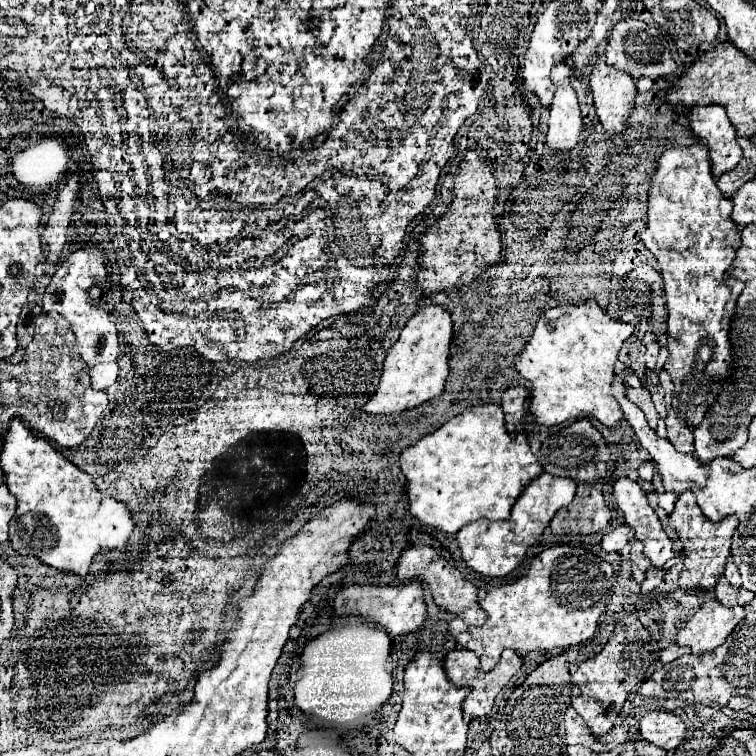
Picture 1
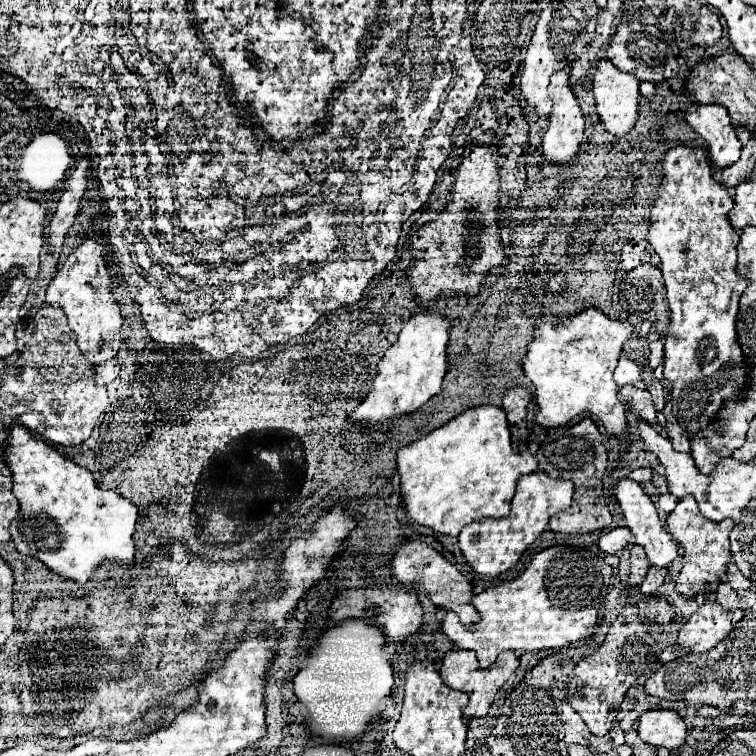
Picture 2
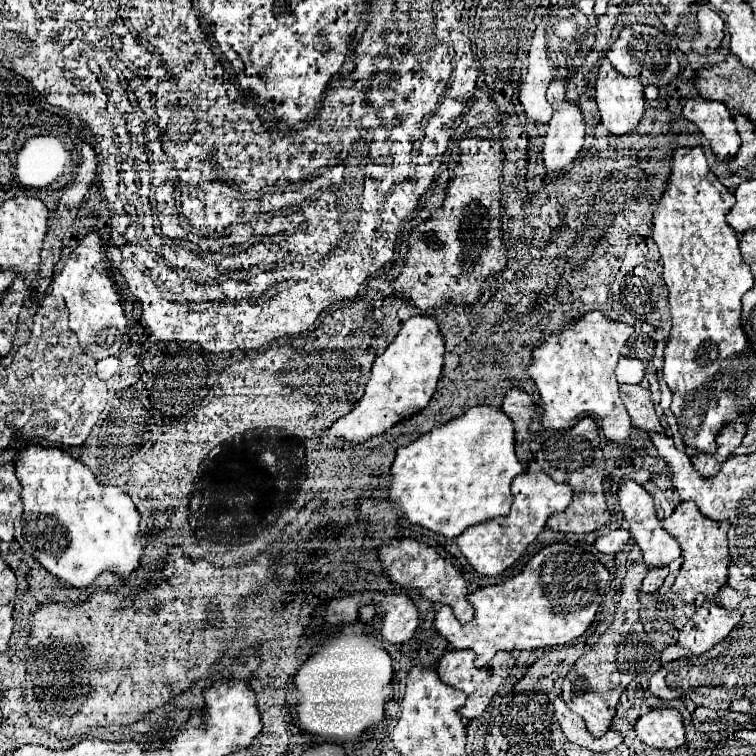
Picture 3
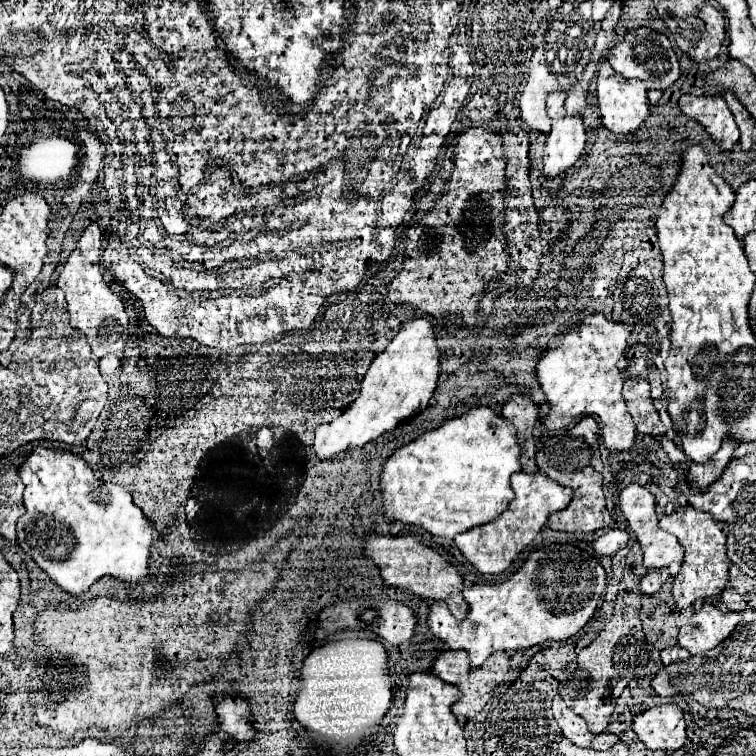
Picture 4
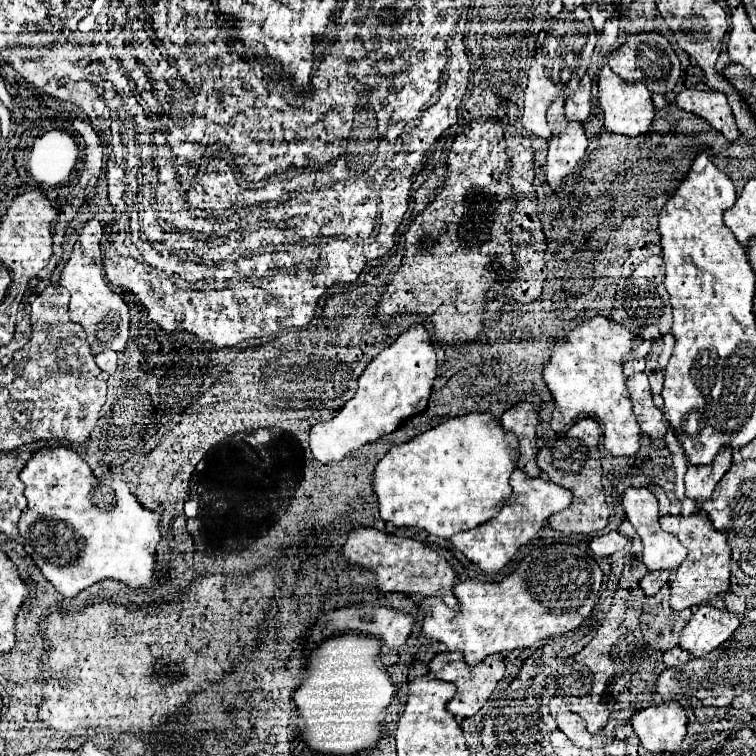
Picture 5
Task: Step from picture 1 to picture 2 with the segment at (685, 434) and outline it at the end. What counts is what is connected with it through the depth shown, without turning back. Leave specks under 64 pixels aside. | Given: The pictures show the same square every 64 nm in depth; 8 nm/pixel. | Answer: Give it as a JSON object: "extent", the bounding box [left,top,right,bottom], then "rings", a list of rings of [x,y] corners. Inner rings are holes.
{"extent":[666,418,690,452],"rings":[[[668,418],[666,432],[678,452],[690,452],[690,436],[682,430],[682,426],[676,422],[676,418]]]}

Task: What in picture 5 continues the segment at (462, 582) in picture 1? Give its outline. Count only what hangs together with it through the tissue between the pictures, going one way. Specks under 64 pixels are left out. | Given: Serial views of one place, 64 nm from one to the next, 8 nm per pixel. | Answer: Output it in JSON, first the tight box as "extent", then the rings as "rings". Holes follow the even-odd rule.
{"extent":[342,530,460,610],"rings":[[[354,530],[344,548],[342,554],[360,566],[366,566],[372,570],[378,578],[378,588],[384,592],[400,592],[406,594],[424,594],[424,596],[440,597],[452,610],[460,610],[460,604],[454,598],[454,584],[458,582],[456,572],[450,568],[450,564],[438,556],[432,548],[428,548],[422,542],[416,542],[414,538],[398,537],[394,534],[378,532],[378,530]]]}

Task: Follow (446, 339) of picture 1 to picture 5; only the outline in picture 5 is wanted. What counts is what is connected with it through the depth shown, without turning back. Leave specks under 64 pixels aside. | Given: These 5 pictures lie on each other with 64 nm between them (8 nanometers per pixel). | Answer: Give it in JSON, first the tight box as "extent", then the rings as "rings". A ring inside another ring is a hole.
{"extent":[312,324,436,464],"rings":[[[414,324],[406,332],[402,332],[388,348],[380,350],[380,354],[368,364],[358,380],[356,396],[348,400],[332,420],[312,426],[312,456],[322,464],[340,462],[360,446],[394,432],[406,418],[426,410],[434,378],[436,352],[430,342],[430,334],[424,324]]]}

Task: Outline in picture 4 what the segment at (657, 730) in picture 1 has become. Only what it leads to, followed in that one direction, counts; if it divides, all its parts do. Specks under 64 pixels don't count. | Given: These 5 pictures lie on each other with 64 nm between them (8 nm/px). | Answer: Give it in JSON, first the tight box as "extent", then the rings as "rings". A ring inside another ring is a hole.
{"extent":[634,704,686,750],"rings":[[[676,704],[650,708],[634,718],[634,732],[650,750],[678,750],[686,742],[684,712]]]}

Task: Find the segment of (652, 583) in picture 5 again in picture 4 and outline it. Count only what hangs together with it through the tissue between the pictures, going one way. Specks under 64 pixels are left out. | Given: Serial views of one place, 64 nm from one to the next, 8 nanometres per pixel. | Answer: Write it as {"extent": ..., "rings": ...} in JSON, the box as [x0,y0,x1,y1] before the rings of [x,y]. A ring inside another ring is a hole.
{"extent":[640,568,668,594],"rings":[[[660,568],[660,570],[648,570],[648,574],[640,580],[640,590],[644,594],[654,594],[662,588],[662,584],[668,580],[668,568]]]}

